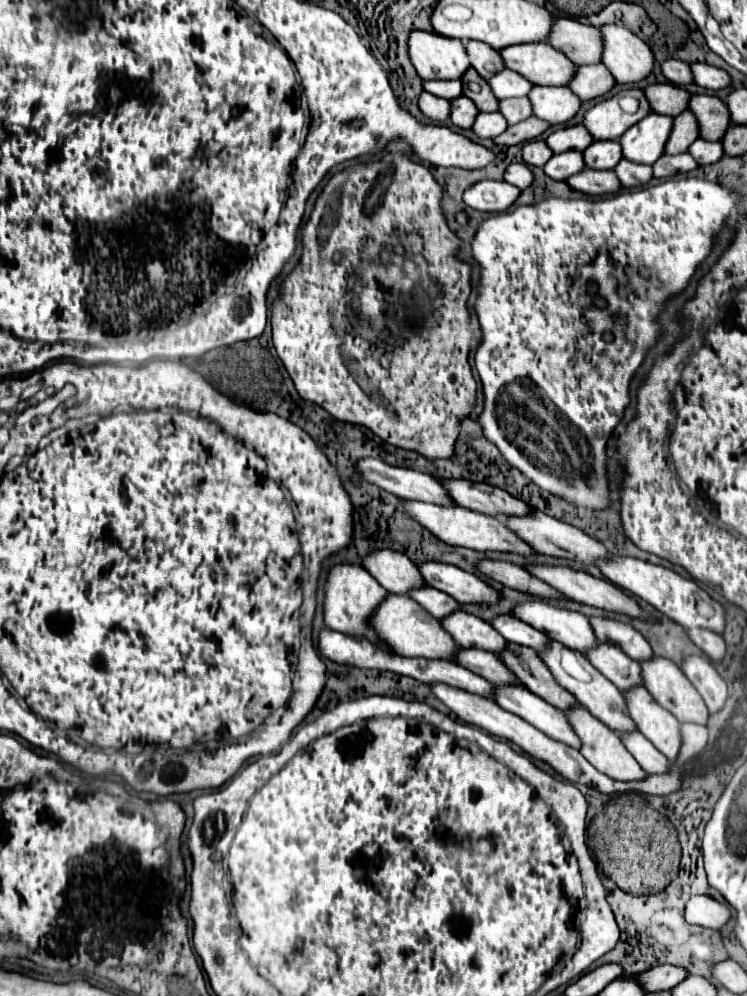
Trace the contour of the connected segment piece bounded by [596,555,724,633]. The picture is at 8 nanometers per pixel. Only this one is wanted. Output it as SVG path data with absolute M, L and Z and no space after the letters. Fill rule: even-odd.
M610 555L608 559L598 559L596 567L602 571L602 575L612 581L614 585L630 591L632 595L644 599L652 607L656 607L660 613L668 615L672 621L676 621L682 627L698 625L698 627L708 627L716 633L722 633L724 629L724 607L714 601L704 589L700 589L700 599L698 599L698 585L692 579L680 577L672 569L652 565L634 557L620 557L620 555ZM706 609L708 609L708 619L706 619Z

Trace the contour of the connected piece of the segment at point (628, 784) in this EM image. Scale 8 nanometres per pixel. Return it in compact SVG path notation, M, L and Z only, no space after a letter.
M432 683L428 685L430 691L452 711L456 713L458 719L462 719L464 723L470 723L470 725L476 725L484 731L488 731L490 735L496 735L500 739L508 739L512 743L516 743L522 751L526 751L528 755L536 757L536 759L542 759L546 763L550 763L560 775L564 775L568 781L572 783L582 783L582 785L590 785L594 789L598 789L600 793L606 793L606 795L614 795L614 793L630 793L630 791L636 791L636 793L652 793L652 795L668 795L672 791L676 791L680 787L680 775L678 773L664 773L664 775L648 775L644 781L614 781L610 779L608 775L596 771L582 755L578 749L574 747L568 747L560 741L554 741L550 737L546 737L542 731L538 731L536 727L532 727L530 723L526 723L524 719L520 719L518 715L502 709L500 705L496 705L492 699L486 699L486 697L480 697L476 693L468 693L464 689L456 689L452 685L446 685L446 683Z

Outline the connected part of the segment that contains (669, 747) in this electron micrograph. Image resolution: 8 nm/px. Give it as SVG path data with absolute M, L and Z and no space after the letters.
M636 685L622 693L628 713L636 723L636 729L668 759L676 759L680 749L680 721L666 709L662 709L652 695L642 687Z

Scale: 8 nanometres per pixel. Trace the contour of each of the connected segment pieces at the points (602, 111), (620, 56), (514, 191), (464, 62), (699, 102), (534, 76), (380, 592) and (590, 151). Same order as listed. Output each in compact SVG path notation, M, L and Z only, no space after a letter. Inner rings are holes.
M626 89L626 91L620 91L616 93L614 97L610 99L604 99L600 103L596 103L594 107L590 107L586 113L584 113L584 119L582 119L582 125L588 129L588 133L594 137L594 139L618 139L628 127L632 127L634 123L640 121L640 117L648 115L650 113L650 105L644 97L644 91L642 89ZM620 95L632 95L634 99L638 99L640 107L636 113L624 113L618 105L618 97Z
M600 25L602 63L618 83L642 81L654 65L650 47L622 25Z
M478 181L464 191L464 203L476 211L506 211L520 195L520 189L506 181Z
M412 31L408 35L408 55L422 79L460 79L470 67L460 39L428 31Z
M692 95L688 109L696 115L700 125L700 137L708 141L720 141L724 129L730 125L730 113L718 97L712 95Z
M548 43L510 45L500 51L504 67L520 73L534 85L566 85L576 65Z
M332 565L324 585L324 623L328 629L362 635L372 643L380 645L380 641L376 641L376 637L372 635L372 629L366 625L366 619L386 595L388 591L384 591L384 587L378 585L376 579L362 565Z
M592 141L584 151L584 163L592 169L614 169L622 159L622 149L618 141Z

